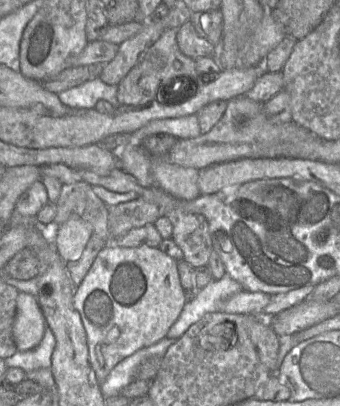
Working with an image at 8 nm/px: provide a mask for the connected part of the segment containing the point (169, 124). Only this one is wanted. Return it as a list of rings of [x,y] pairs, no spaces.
[[[195,114],[179,118],[156,119],[131,134],[131,144],[146,152],[143,142],[152,135],[169,134],[180,139],[190,139],[200,136],[198,116]]]

